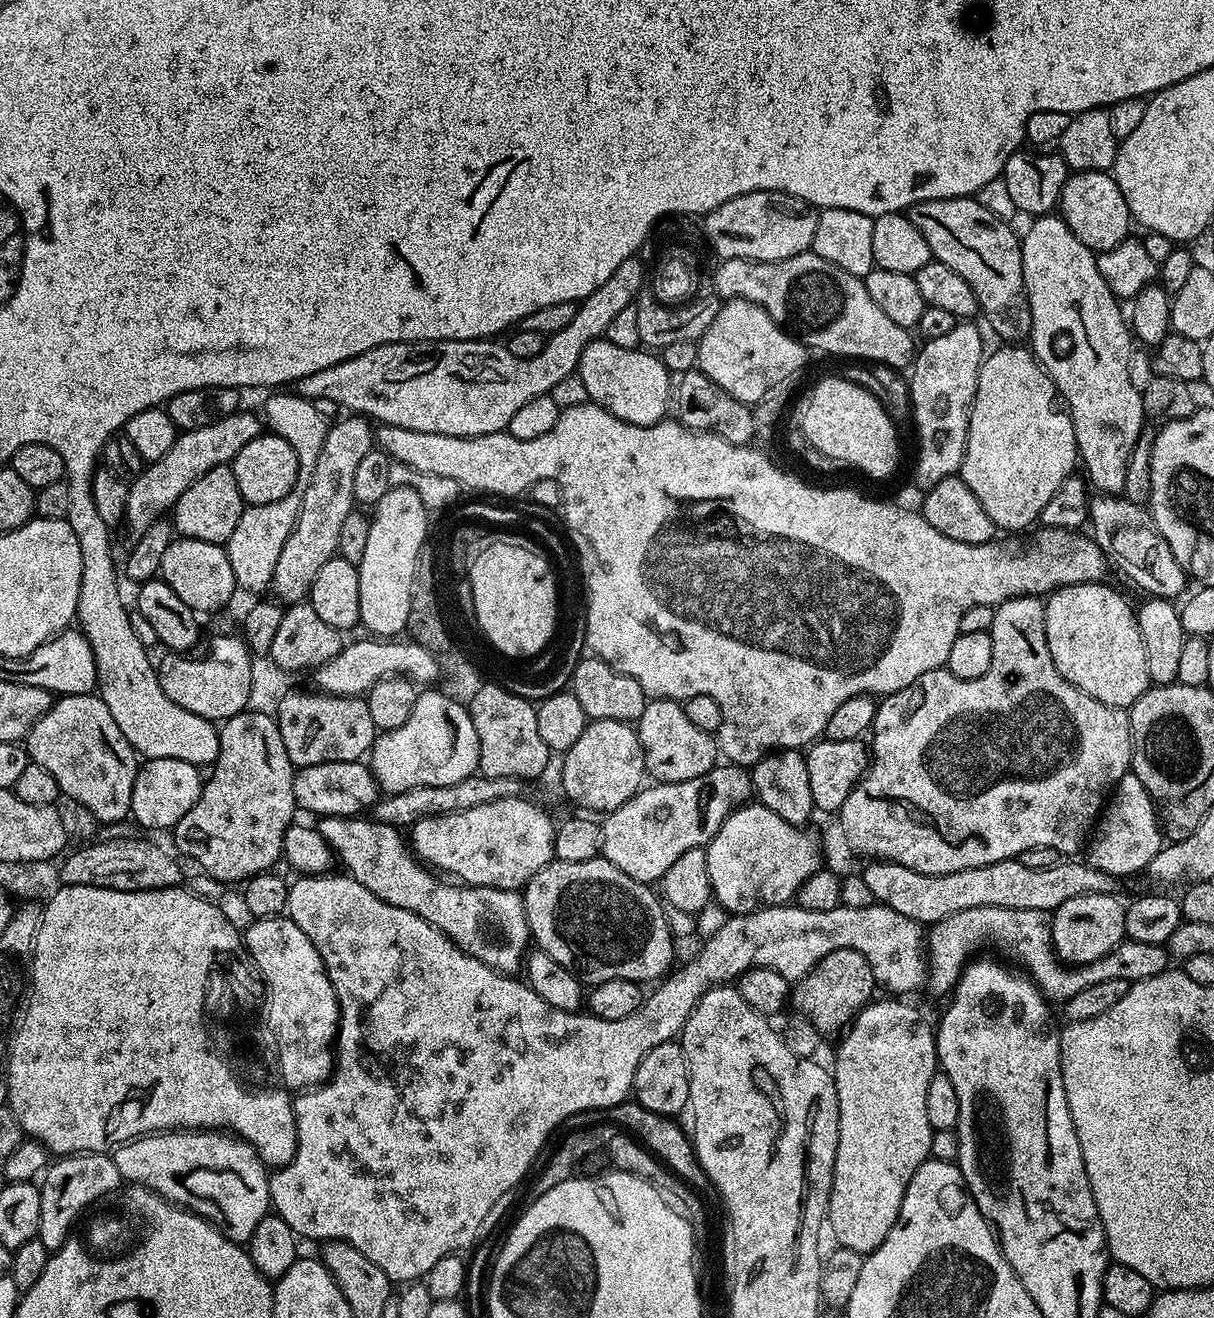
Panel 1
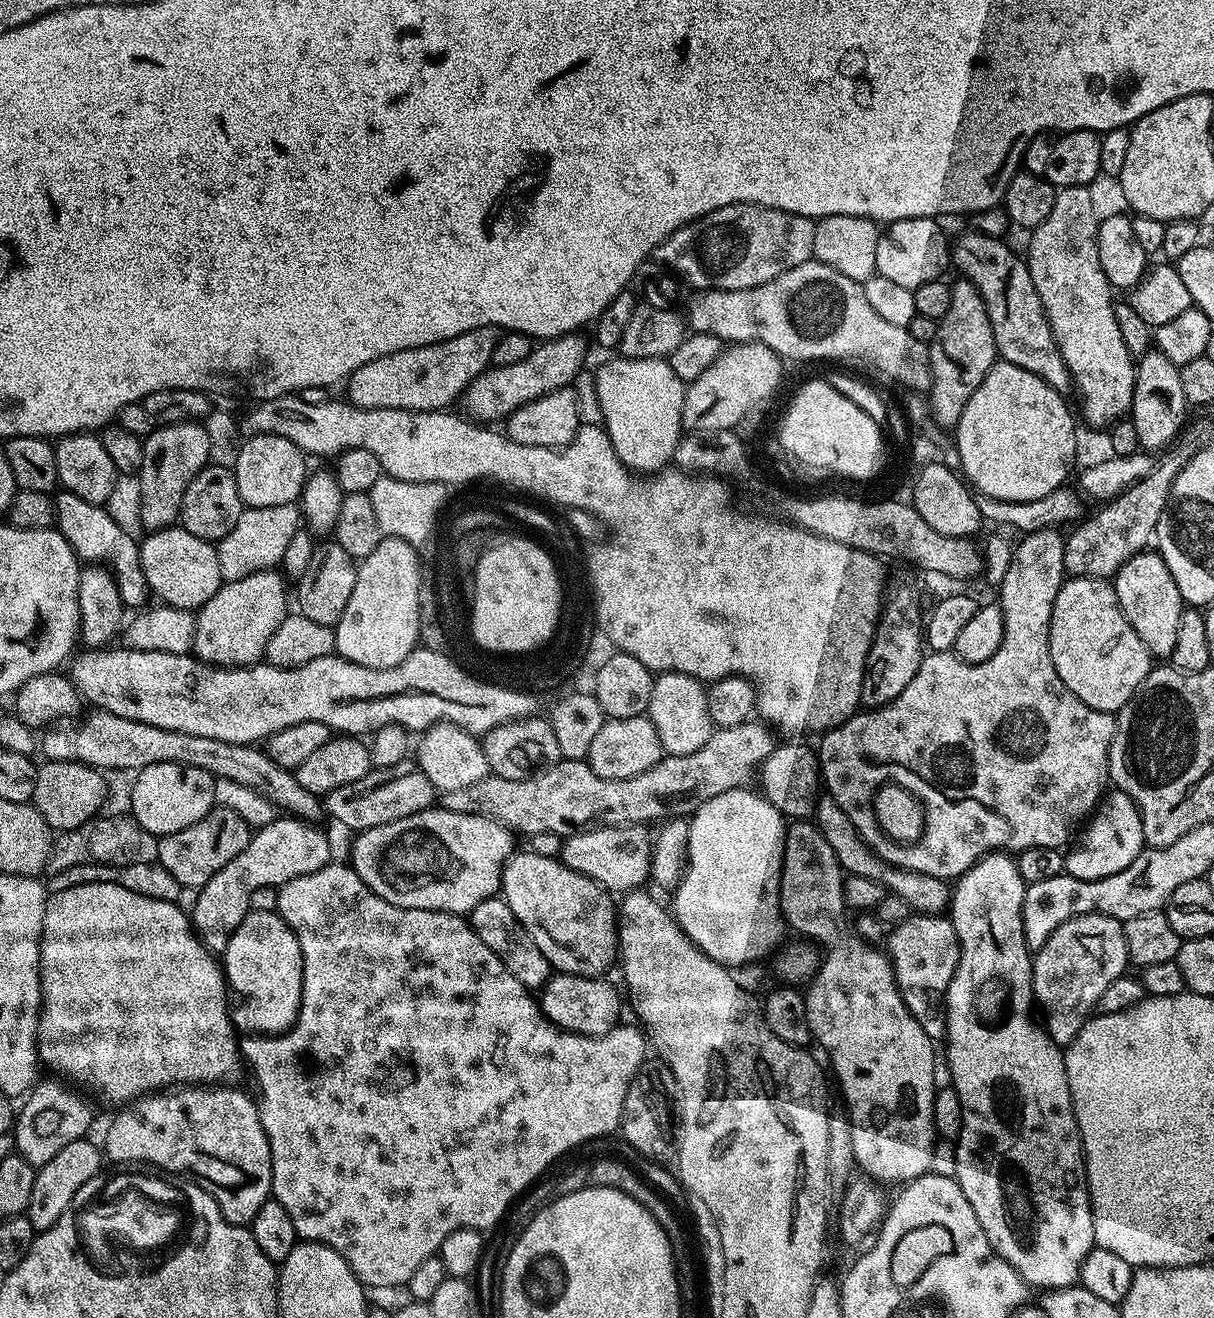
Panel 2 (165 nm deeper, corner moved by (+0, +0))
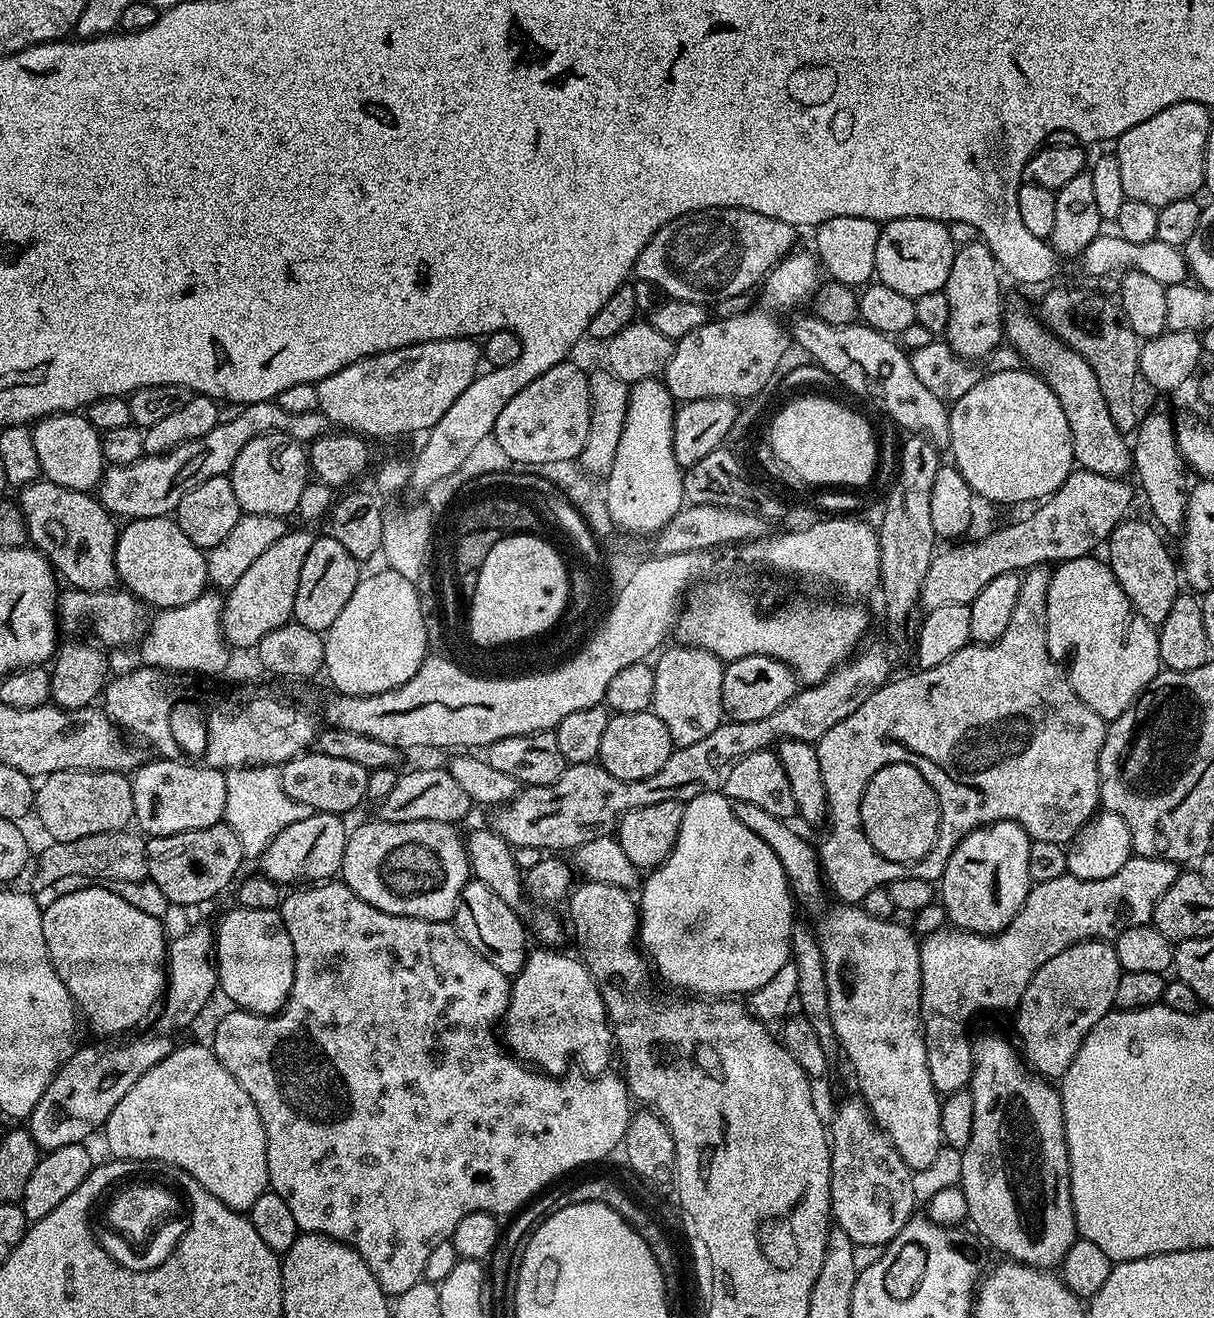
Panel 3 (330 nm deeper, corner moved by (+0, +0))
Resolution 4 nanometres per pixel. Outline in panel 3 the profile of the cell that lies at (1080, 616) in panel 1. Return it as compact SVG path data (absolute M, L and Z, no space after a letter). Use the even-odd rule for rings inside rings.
M1095 555L1083 556L1082 558L1074 558L1073 560L1065 560L1051 569L1052 577L1050 578L1050 590L1046 598L1046 618L1048 619L1048 649L1052 655L1052 659L1057 662L1064 662L1068 655L1072 655L1072 661L1066 664L1066 675L1068 681L1072 683L1072 689L1078 694L1078 698L1082 698L1082 702L1086 702L1086 706L1090 706L1090 710L1094 710L1106 722L1116 720L1143 691L1144 687L1162 671L1160 662L1160 651L1158 650L1158 632L1153 625L1146 622L1146 618L1142 618L1134 611L1132 604L1126 598L1126 594L1122 590L1122 586L1118 582L1118 578L1113 574L1112 568L1103 559L1096 560Z

